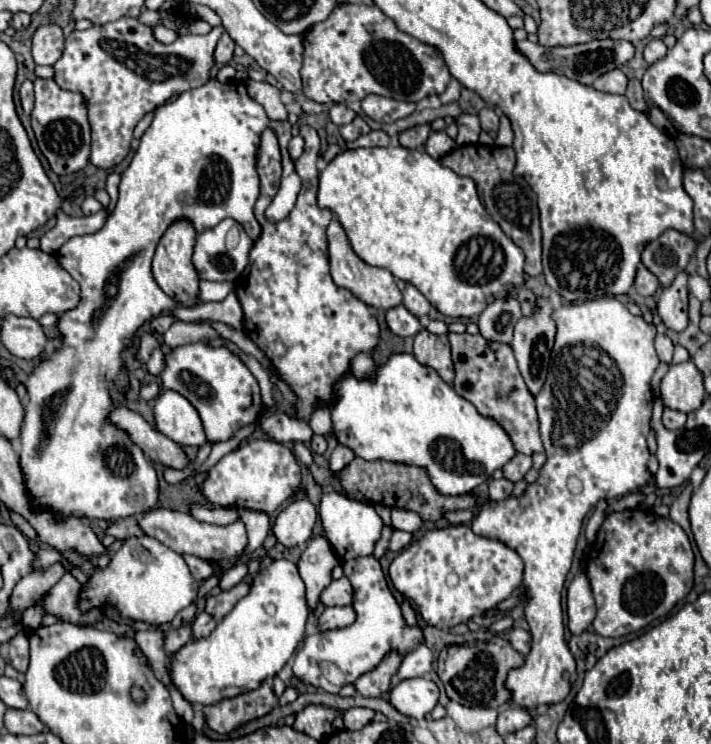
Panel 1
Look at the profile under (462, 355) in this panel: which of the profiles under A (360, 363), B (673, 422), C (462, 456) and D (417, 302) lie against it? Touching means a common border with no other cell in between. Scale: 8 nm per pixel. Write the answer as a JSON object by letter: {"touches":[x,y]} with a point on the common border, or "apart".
{"A":"apart","B":"apart","C":{"touches":[486,416]},"D":"apart"}

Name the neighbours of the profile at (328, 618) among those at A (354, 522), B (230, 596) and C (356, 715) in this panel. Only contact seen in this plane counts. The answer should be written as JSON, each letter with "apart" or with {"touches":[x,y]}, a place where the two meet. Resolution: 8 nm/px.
{"A":"apart","B":"apart","C":"apart"}

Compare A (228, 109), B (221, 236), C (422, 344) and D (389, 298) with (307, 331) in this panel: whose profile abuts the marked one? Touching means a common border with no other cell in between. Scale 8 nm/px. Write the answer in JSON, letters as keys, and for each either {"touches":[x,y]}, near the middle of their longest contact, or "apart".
{"A":{"touches":[258,174]},"B":{"touches":[247,263]},"C":"apart","D":{"touches":[331,275]}}

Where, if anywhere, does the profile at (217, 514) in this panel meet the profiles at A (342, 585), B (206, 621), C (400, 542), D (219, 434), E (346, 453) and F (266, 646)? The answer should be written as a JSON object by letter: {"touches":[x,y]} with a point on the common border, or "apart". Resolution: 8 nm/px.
{"A":"apart","B":"apart","C":"apart","D":"apart","E":"apart","F":"apart"}

